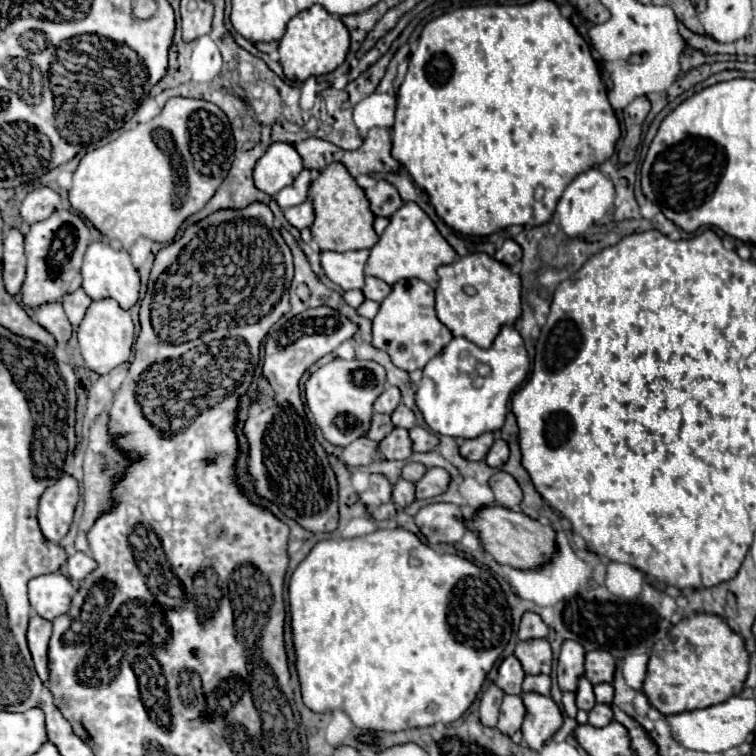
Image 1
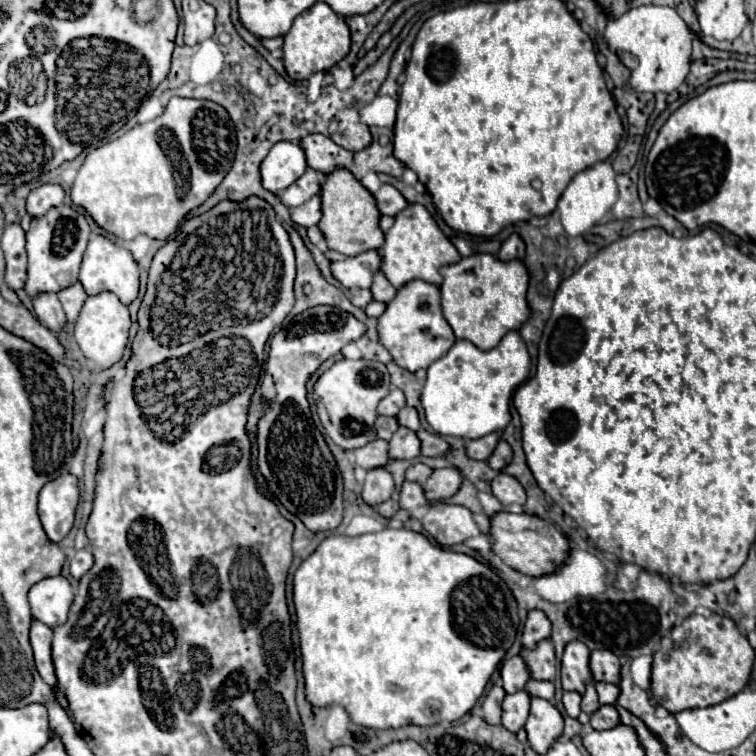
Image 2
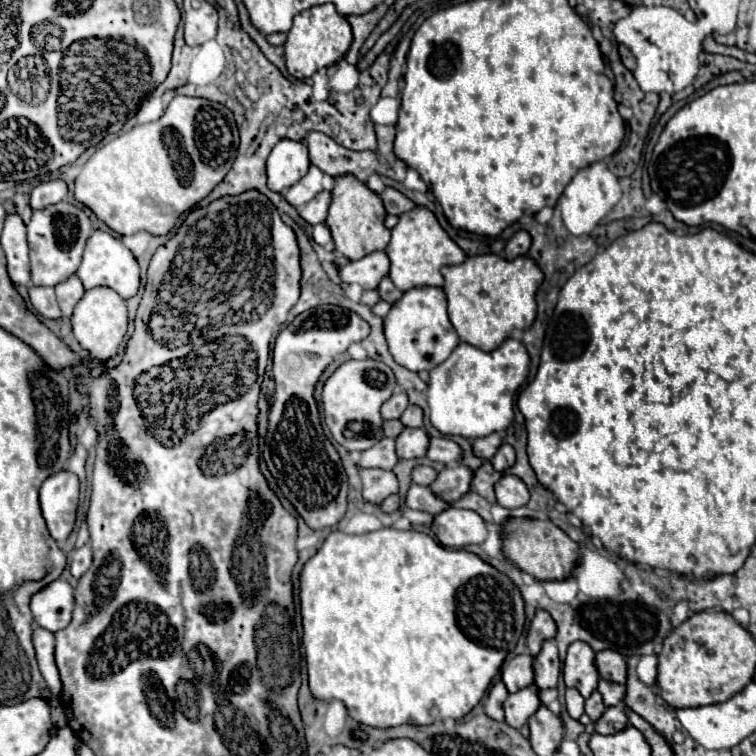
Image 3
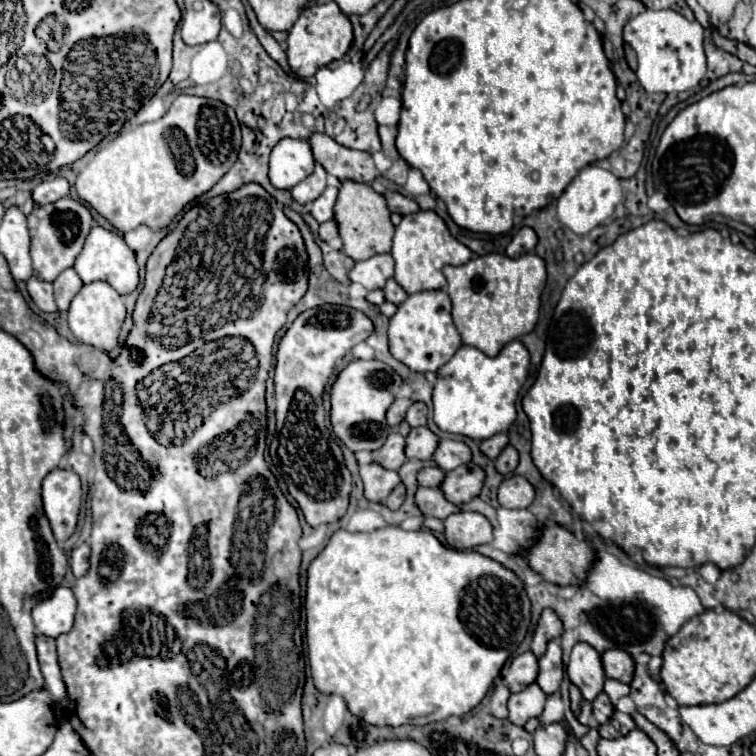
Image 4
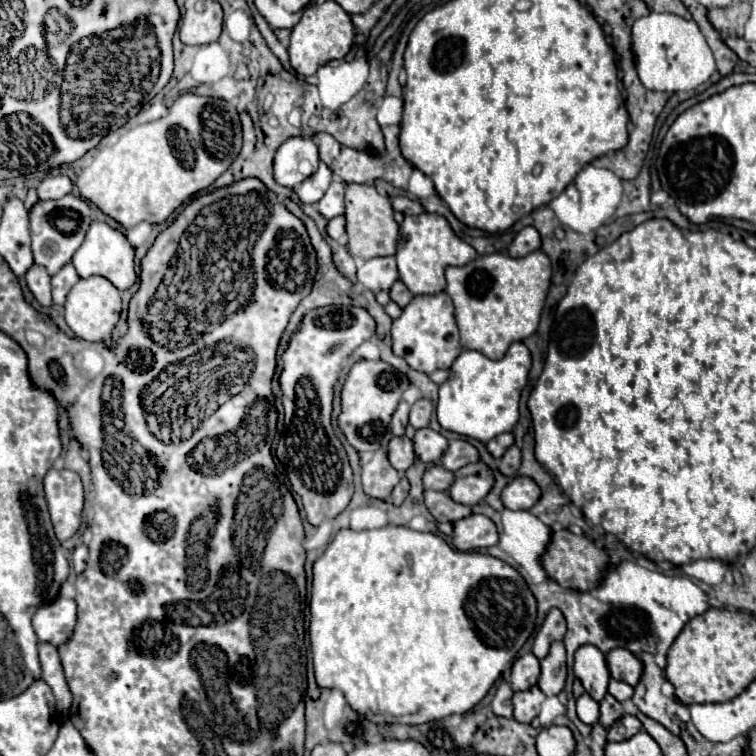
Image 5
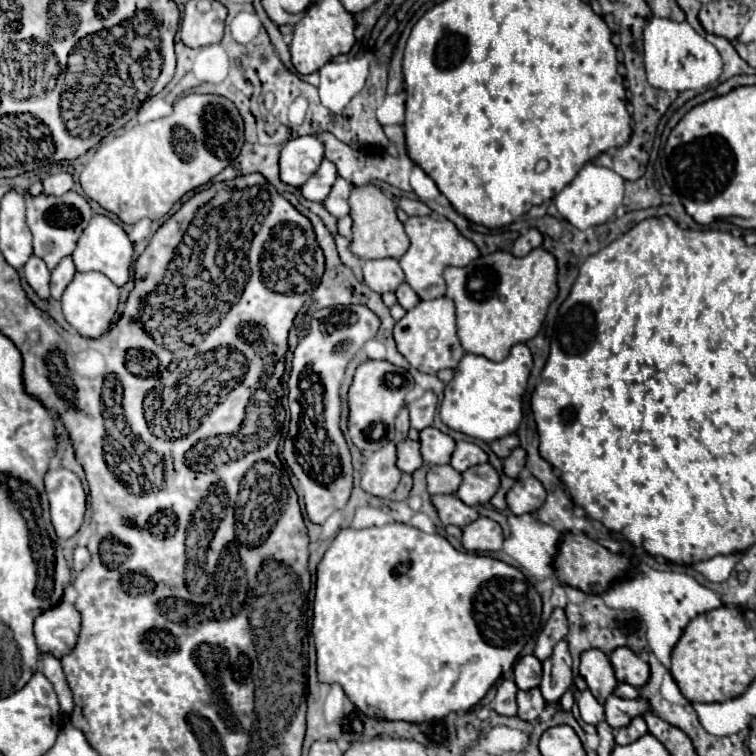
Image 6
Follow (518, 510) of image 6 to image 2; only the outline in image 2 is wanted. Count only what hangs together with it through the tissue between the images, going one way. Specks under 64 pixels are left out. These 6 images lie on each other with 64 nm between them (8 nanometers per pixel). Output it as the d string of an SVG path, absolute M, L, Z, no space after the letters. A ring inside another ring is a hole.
M500 472L492 480L492 492L494 492L494 496L500 500L500 504L504 508L508 508L512 504L520 504L522 506L526 502L526 492L524 492L522 484L514 476L510 476L506 472Z

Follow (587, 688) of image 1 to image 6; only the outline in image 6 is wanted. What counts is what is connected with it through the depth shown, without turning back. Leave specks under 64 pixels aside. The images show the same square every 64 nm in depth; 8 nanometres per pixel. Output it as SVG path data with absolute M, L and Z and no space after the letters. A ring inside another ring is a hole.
M610 696L604 704L606 710L606 722L612 728L626 728L630 726L630 720L636 716L644 716L650 712L648 700L646 698L634 698L634 700L626 700L620 696Z

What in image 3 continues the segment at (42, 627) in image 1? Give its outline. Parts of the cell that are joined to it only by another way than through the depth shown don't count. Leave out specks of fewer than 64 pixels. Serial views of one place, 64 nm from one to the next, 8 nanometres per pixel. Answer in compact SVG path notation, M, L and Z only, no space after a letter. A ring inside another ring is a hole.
M42 628L34 630L34 648L36 648L36 660L40 666L40 672L52 692L52 696L60 696L62 682L58 676L58 668L54 662L54 634L44 632Z

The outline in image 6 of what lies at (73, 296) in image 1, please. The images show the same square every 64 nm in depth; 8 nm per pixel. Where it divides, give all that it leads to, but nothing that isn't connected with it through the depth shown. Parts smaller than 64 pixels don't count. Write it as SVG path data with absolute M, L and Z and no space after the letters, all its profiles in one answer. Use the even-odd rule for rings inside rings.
M64 256L60 260L60 264L52 270L52 278L50 278L50 292L52 292L52 298L60 300L64 288L70 284L72 276L76 274L76 268L74 268L74 262L70 256Z

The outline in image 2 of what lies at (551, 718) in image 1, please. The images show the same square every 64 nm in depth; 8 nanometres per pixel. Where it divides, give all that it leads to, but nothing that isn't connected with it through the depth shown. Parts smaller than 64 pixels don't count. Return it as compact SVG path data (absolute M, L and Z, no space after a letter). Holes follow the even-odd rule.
M532 698L532 708L530 716L526 720L526 732L528 732L528 742L538 754L546 754L550 746L558 740L562 734L562 716L560 712L542 698Z

